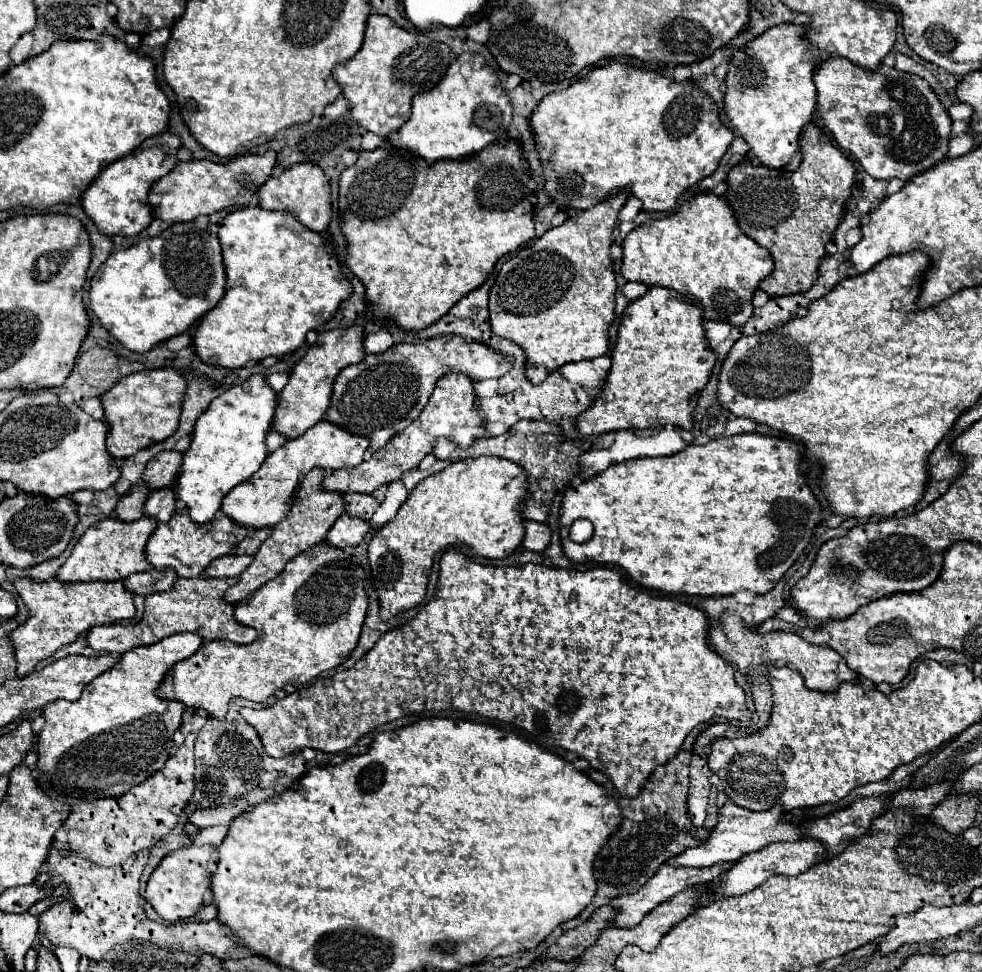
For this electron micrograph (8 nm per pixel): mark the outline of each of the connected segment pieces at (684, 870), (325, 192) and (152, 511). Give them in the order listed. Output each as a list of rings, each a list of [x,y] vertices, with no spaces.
[[[668,863],[662,865],[658,869],[658,873],[640,889],[640,893],[636,893],[636,895],[624,895],[624,897],[618,897],[618,899],[610,901],[610,905],[618,909],[614,925],[616,927],[634,927],[644,915],[648,915],[660,903],[668,901],[670,897],[674,897],[676,893],[680,893],[682,889],[686,889],[690,885],[712,883],[714,879],[718,879],[718,875],[722,875],[722,871],[726,871],[726,867],[730,867],[730,863],[722,863],[722,865],[718,863],[718,867],[702,867],[702,869],[696,869],[696,867],[670,867]]]
[[[300,163],[286,171],[282,171],[278,177],[270,177],[258,191],[260,207],[266,207],[270,211],[288,211],[292,213],[302,225],[310,227],[316,233],[326,231],[330,217],[332,217],[332,199],[330,199],[330,185],[324,175],[324,171],[314,163]]]
[[[164,487],[164,489],[156,489],[148,495],[146,505],[144,505],[144,515],[154,517],[160,523],[166,523],[172,517],[174,509],[176,509],[174,491],[172,491],[172,487]]]

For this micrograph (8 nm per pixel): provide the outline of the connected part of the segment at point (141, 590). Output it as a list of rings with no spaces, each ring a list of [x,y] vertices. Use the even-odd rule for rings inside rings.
[[[170,567],[166,571],[158,571],[158,569],[150,569],[150,571],[144,571],[144,573],[138,573],[138,575],[130,575],[124,585],[126,589],[130,589],[132,593],[136,595],[152,595],[152,593],[160,593],[160,591],[166,591],[174,585],[178,575],[174,575],[174,571],[170,571]]]

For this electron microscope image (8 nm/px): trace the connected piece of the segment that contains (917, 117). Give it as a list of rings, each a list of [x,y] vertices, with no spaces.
[[[844,57],[826,59],[814,73],[814,83],[820,93],[818,97],[818,117],[824,121],[826,129],[834,135],[836,143],[854,155],[864,171],[874,179],[892,179],[898,177],[902,181],[912,179],[914,175],[934,167],[948,153],[952,119],[948,111],[942,107],[934,89],[918,75],[902,73],[898,69],[886,67],[884,63],[878,69],[864,69],[860,65],[850,63]]]

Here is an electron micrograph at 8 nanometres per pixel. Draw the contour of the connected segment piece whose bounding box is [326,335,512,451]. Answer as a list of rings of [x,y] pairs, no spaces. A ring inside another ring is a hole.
[[[440,335],[440,337],[416,341],[416,343],[396,343],[388,351],[368,355],[362,363],[348,365],[346,369],[342,369],[338,373],[336,383],[334,383],[334,393],[332,393],[332,405],[326,411],[326,419],[348,429],[350,433],[358,433],[362,437],[368,437],[370,451],[378,451],[396,433],[406,429],[420,415],[420,411],[424,409],[424,405],[428,403],[428,399],[434,391],[438,377],[442,377],[446,373],[460,371],[460,373],[466,373],[474,381],[484,381],[484,379],[498,379],[504,373],[508,373],[510,369],[512,369],[512,359],[494,351],[488,345],[482,345],[478,341],[468,341],[460,335]]]

